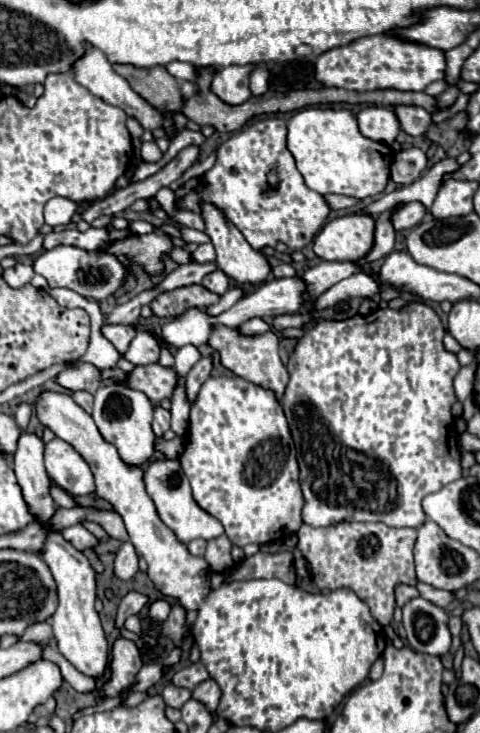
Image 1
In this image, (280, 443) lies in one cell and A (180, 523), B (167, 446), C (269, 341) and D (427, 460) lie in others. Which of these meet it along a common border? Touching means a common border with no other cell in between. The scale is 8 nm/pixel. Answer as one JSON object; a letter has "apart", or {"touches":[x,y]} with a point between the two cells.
{"A":{"touches":[194,498]},"B":{"touches":[181,451]},"C":{"touches":[258,385]},"D":{"touches":[296,458]}}

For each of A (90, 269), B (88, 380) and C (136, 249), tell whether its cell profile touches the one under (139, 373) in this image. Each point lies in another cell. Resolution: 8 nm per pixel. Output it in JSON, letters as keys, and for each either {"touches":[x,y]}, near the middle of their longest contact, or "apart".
{"A":"apart","B":"apart","C":"apart"}

